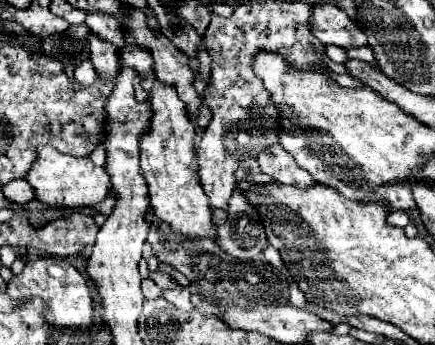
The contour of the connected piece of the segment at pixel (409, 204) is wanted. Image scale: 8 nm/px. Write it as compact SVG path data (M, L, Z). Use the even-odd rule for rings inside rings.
M405 184L375 188L375 196L377 200L387 202L393 210L413 210L415 208L411 186L405 186Z

